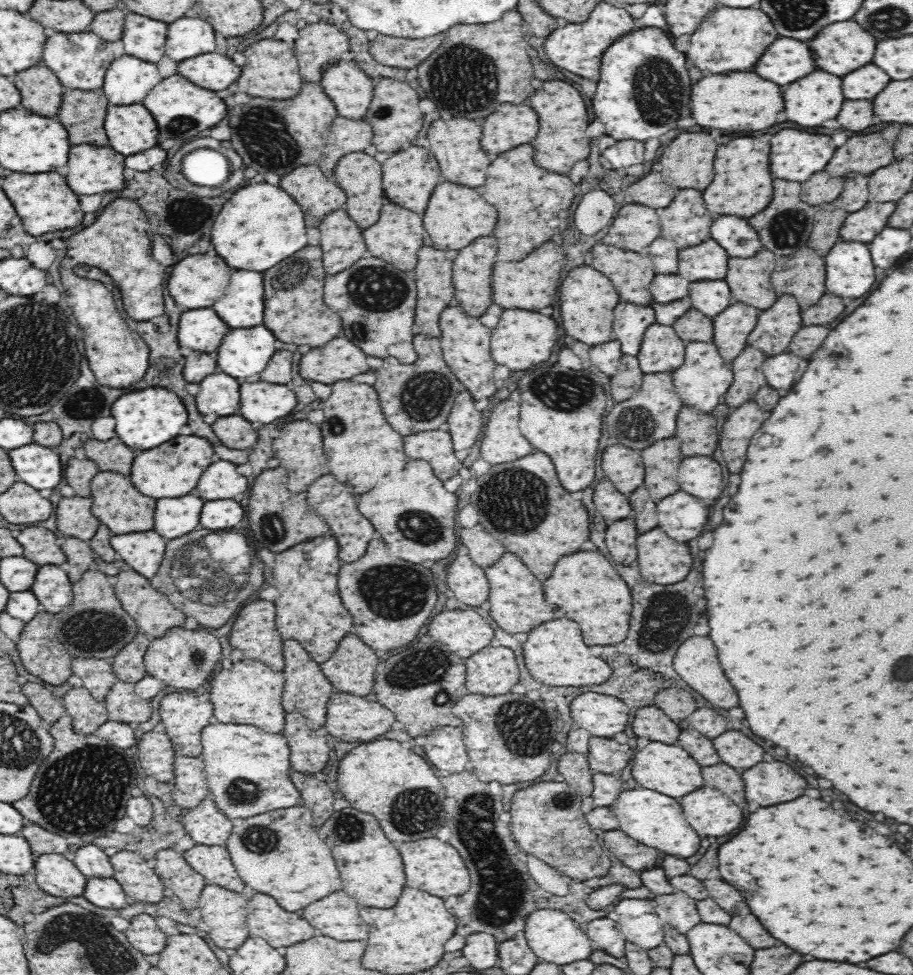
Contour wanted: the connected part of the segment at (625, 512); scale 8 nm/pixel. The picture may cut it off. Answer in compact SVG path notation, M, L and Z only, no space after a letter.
M598 482L594 490L594 504L606 520L622 520L632 514L632 506L624 494L620 494L612 482Z

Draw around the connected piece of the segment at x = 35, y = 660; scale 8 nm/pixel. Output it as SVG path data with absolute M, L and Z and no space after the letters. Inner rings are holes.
M41 610L30 622L25 623L22 634L16 644L22 665L34 676L38 676L54 686L64 684L66 678L72 676L71 665L73 656L64 648L64 645L56 638L53 630L53 614Z

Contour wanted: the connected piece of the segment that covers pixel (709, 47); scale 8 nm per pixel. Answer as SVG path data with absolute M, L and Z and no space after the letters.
M718 6L710 16L702 20L700 28L692 34L688 56L700 70L708 70L712 74L746 72L754 68L754 64L776 38L778 34L770 18L762 10Z

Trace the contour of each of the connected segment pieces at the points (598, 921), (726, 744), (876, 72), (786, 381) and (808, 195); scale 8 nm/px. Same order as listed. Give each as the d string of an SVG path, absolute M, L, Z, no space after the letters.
M598 916L595 920L583 926L584 931L590 937L598 948L604 949L604 952L623 959L625 956L624 945L626 939L620 934L621 930L607 916Z
M728 730L722 736L714 738L714 746L726 764L744 770L762 762L762 754L764 754L764 750L756 742L752 742L748 736L744 736L738 730Z
M866 64L842 78L842 90L848 100L870 100L886 88L888 76L874 64Z
M780 354L774 358L767 357L768 360L762 364L762 370L766 374L766 380L772 388L792 388L798 376L800 368L800 358L794 354Z
M818 172L802 184L802 200L810 206L818 208L820 205L838 198L842 192L842 184L844 184L844 178L832 178L826 172Z

